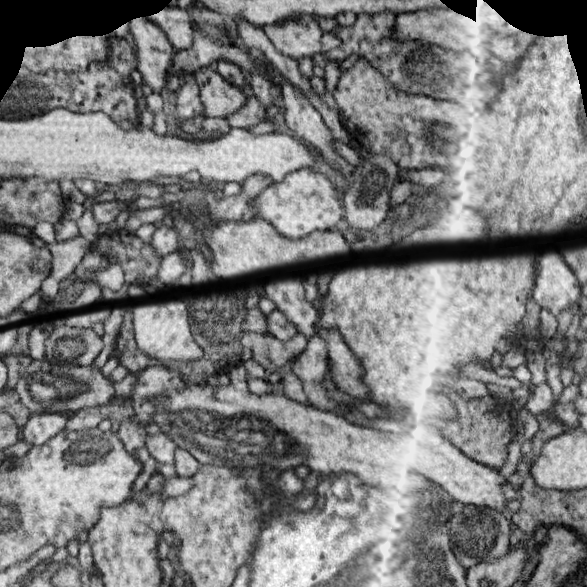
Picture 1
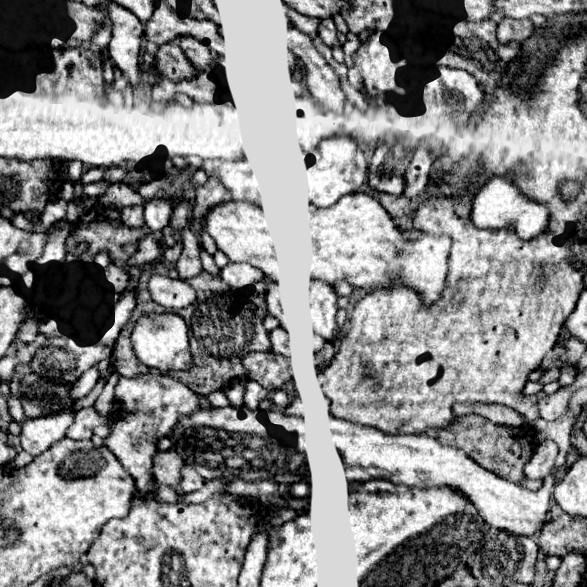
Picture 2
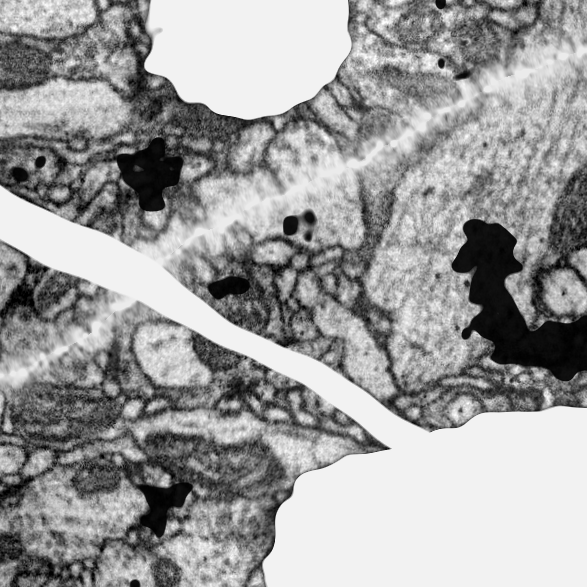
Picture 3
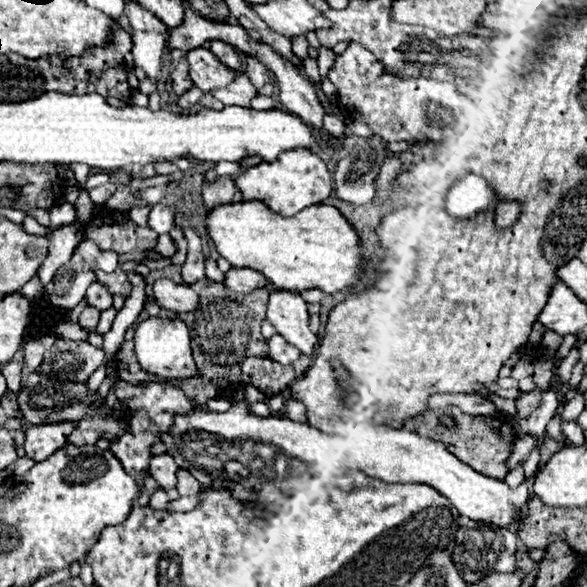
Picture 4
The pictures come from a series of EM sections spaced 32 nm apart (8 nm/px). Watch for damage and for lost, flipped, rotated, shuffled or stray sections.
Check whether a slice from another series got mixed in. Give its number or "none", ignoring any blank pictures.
none

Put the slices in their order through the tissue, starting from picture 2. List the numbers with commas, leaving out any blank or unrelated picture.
2, 4, 1, 3

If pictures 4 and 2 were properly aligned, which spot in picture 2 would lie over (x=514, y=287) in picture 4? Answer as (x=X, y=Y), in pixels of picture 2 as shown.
(x=540, y=293)

